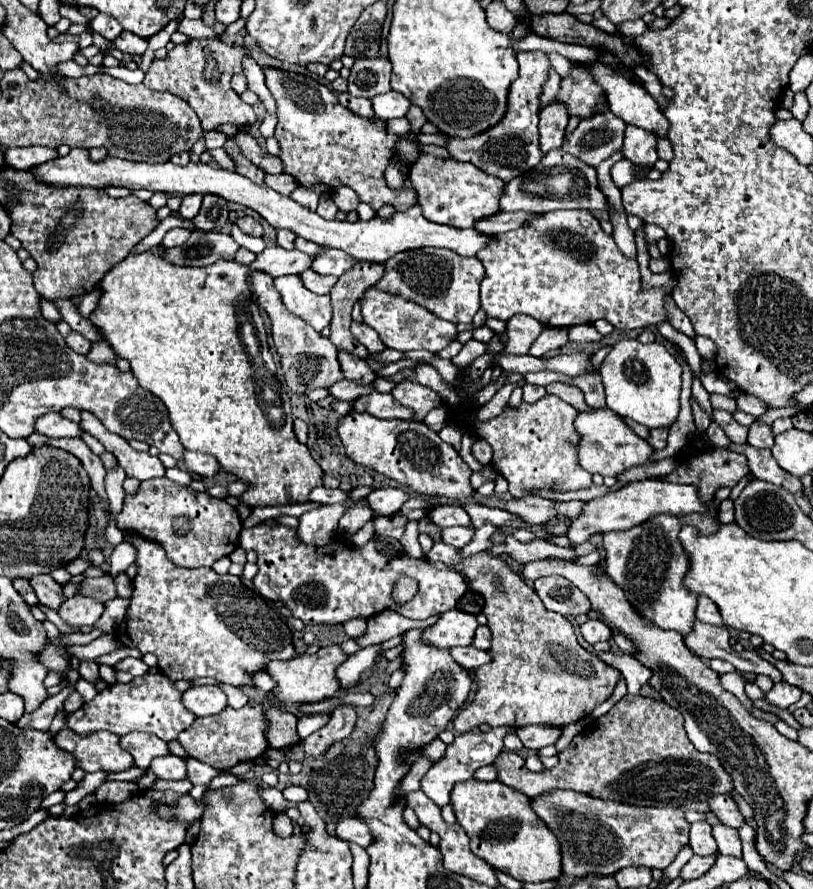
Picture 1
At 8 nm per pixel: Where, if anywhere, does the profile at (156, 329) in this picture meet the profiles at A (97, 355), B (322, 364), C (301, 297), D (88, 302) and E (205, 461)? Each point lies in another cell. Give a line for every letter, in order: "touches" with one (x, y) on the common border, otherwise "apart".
A: touches (108, 343)
B: touches (262, 271)
C: touches (286, 274)
D: touches (97, 303)
E: touches (207, 453)

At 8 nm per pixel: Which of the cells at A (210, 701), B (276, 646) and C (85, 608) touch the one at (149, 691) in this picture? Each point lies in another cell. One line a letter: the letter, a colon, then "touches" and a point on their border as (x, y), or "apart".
A: touches (186, 706)
B: touches (166, 675)
C: apart

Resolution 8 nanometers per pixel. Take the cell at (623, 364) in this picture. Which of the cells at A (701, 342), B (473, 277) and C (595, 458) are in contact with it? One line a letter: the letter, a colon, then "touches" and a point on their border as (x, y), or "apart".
A: apart
B: apart
C: touches (613, 411)

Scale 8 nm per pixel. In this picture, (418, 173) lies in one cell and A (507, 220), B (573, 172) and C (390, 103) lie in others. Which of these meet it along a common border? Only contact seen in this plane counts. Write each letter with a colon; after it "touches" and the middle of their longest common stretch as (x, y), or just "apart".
A: touches (486, 217)
B: touches (501, 197)
C: apart

